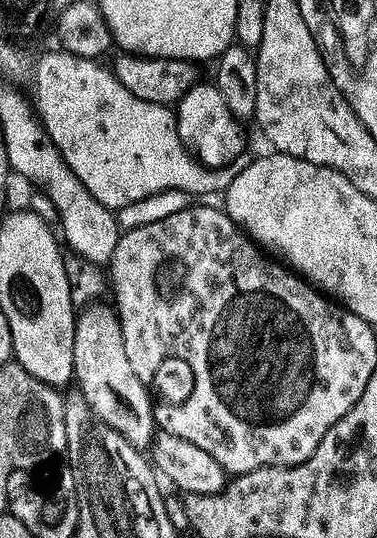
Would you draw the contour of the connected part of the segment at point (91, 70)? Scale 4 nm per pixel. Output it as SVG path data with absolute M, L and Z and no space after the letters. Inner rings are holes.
M54 49L35 67L35 84L31 87L30 98L33 100L33 110L39 116L40 123L43 124L44 131L47 132L47 138L51 140L51 144L61 153L61 157L69 165L69 169L81 181L81 185L85 185L85 189L89 189L89 193L97 201L101 201L101 205L105 205L110 211L120 212L126 206L133 205L135 202L145 201L157 194L163 194L166 191L183 191L190 197L196 195L219 195L222 196L229 189L229 185L233 185L233 181L237 181L235 175L231 175L228 167L212 169L203 166L181 141L179 136L179 120L176 112L171 107L162 107L161 105L153 105L149 101L141 101L141 97L133 97L133 93L129 93L129 89L125 89L125 85L121 85L121 81L117 81L117 77L110 70L107 71L102 66L102 62L94 59L86 59L85 57L77 57L70 55L68 51L62 49Z

